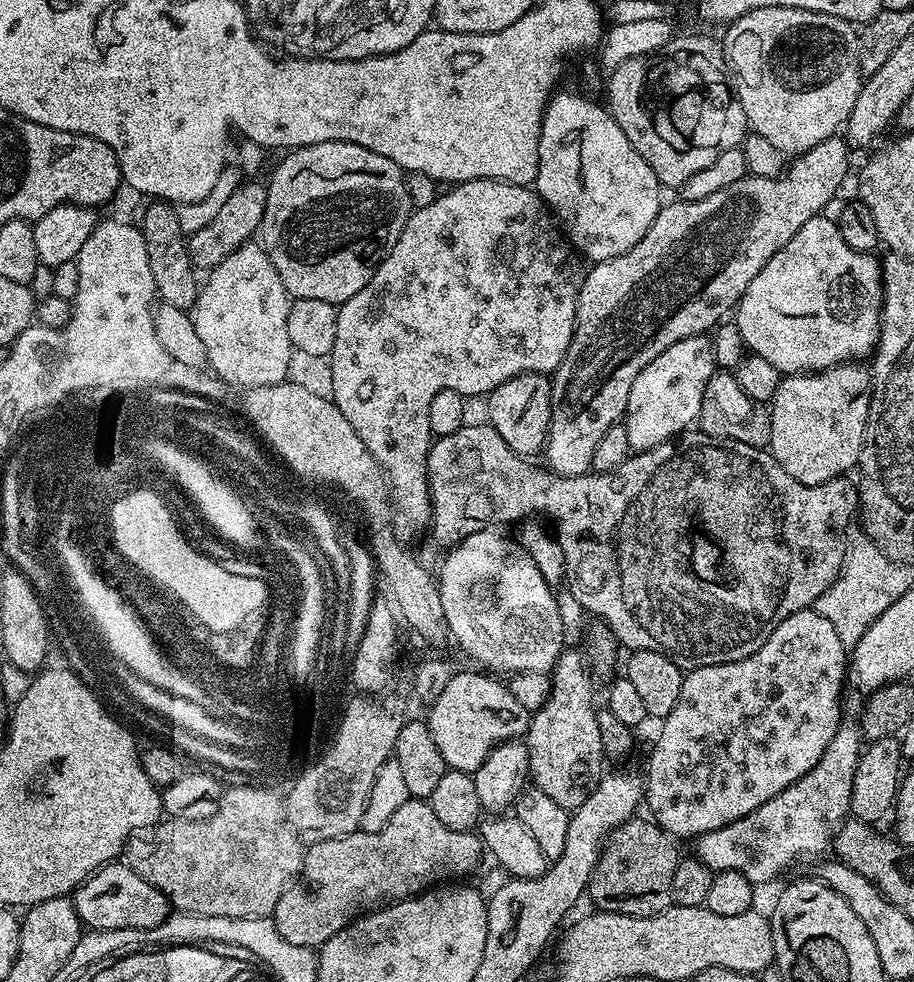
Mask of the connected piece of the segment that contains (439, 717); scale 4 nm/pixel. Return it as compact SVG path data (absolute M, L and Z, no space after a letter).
M457 671L450 678L446 690L442 690L442 695L427 709L430 738L434 738L434 746L438 746L445 765L453 772L476 772L478 766L486 762L492 748L523 737L528 731L530 713L514 698L509 685L499 684L491 680L496 678L480 672Z

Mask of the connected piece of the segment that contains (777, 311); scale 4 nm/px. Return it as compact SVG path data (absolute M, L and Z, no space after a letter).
M822 215L810 218L810 222L806 222L806 226L802 226L802 230L798 230L798 234L794 234L794 238L790 238L790 242L786 242L786 246L782 246L782 250L778 250L778 254L774 254L774 258L770 258L770 262L766 262L766 266L762 266L762 270L758 270L758 278L754 278L754 282L750 282L750 286L746 286L740 303L734 309L734 323L744 340L745 349L766 358L766 362L770 362L770 366L774 366L781 374L824 372L828 368L836 368L840 364L860 362L871 357L880 342L880 311L884 305L884 274L881 261L875 260L876 258L875 255L867 252L850 250L850 246L846 246L846 242L842 239L836 222L828 221Z

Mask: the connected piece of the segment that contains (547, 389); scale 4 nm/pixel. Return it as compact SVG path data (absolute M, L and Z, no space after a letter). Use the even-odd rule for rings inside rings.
M519 372L514 378L502 382L493 392L487 393L488 416L487 423L491 424L498 434L502 434L502 442L510 446L519 456L532 458L543 453L544 445L548 443L548 427L552 417L552 382L543 372Z

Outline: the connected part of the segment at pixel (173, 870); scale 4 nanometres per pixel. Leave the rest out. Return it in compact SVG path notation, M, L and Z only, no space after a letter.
M228 788L218 810L198 822L161 819L151 828L142 828L124 846L123 859L128 867L146 878L150 886L162 890L177 912L206 914L210 918L271 917L278 898L299 877L304 868L305 845L288 819L285 801L268 788Z

